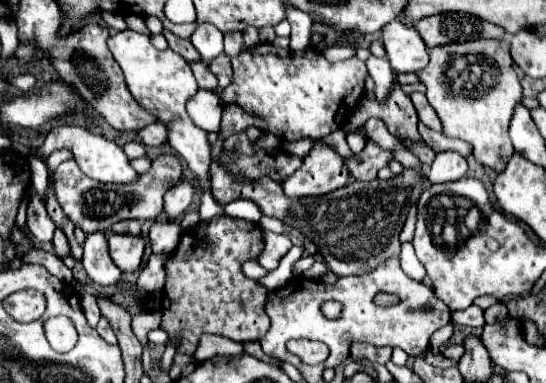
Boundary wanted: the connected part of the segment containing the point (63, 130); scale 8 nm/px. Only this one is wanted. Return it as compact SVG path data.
M57 126L49 132L43 148L33 149L31 156L36 158L47 158L53 150L59 150L59 148L67 148L73 152L73 158L75 162L79 164L81 172L87 174L89 178L97 180L97 182L103 182L103 184L133 184L137 182L139 174L131 168L129 164L129 158L125 156L123 148L117 146L113 140L101 136L101 134L95 134L87 128L79 128L79 126Z

